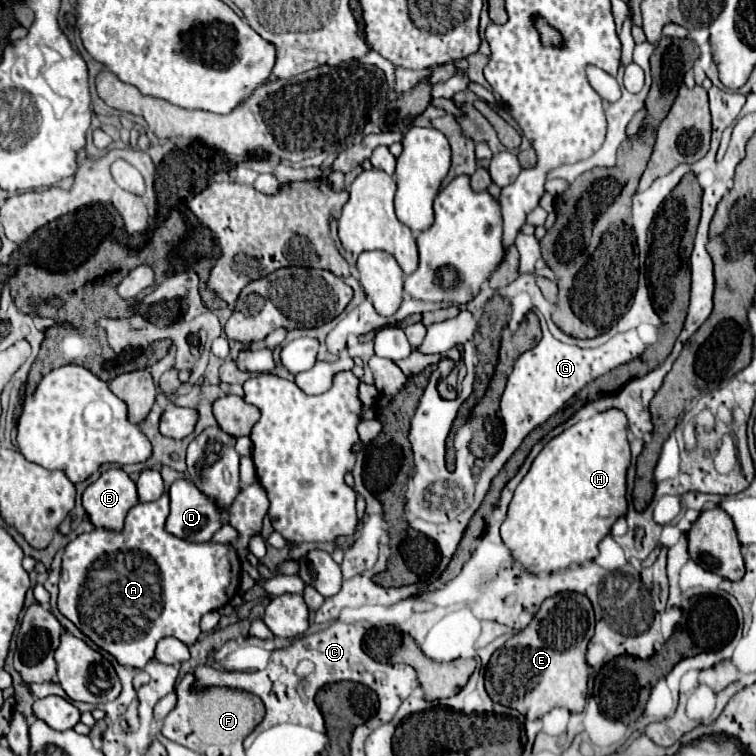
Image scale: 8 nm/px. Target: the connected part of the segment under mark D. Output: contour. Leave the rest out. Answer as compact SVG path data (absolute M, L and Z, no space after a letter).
M177 479L171 485L169 495L171 495L171 513L169 513L167 529L169 533L181 539L195 541L195 543L209 541L215 535L215 531L219 531L229 521L229 511L217 505L213 499L209 499L203 491L199 491L191 479Z

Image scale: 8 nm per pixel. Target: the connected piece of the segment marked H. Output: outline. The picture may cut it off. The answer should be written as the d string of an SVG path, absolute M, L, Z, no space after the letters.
M609 409L605 413L597 413L585 421L579 421L577 425L565 429L559 437L551 439L543 451L537 455L535 459L535 469L533 469L533 485L529 485L529 497L513 497L509 511L507 511L507 519L501 525L501 539L507 545L507 549L511 551L513 559L517 563L521 563L523 567L533 565L537 571L541 573L553 573L553 565L575 565L575 563L585 563L597 557L597 543L611 531L611 525L623 517L627 513L627 485L625 485L625 475L627 475L627 467L631 461L631 451L629 451L629 441L627 441L627 425L625 425L625 415L619 409Z

